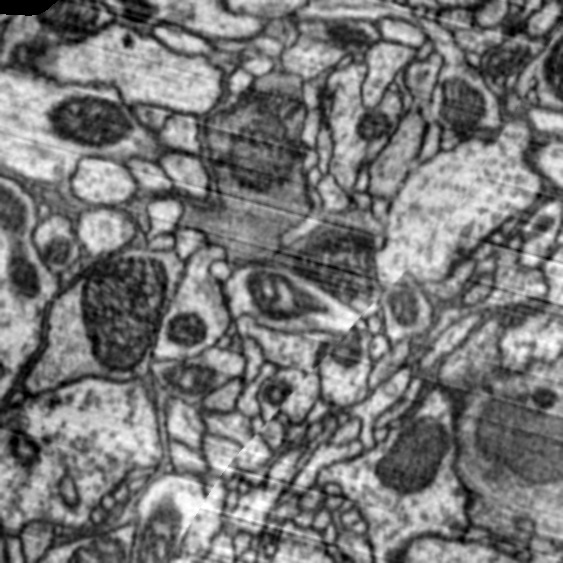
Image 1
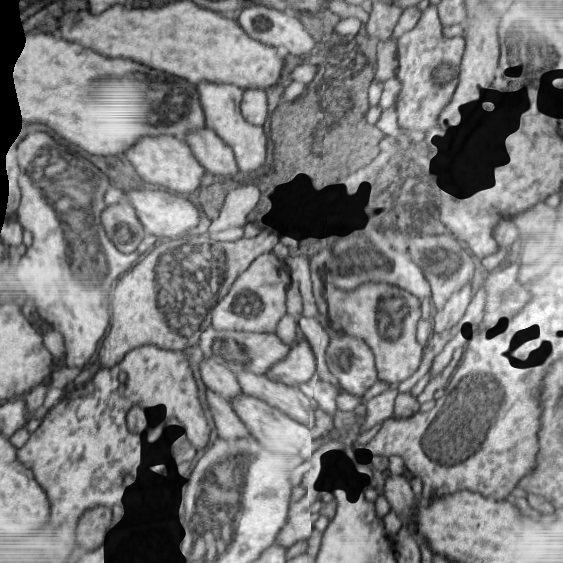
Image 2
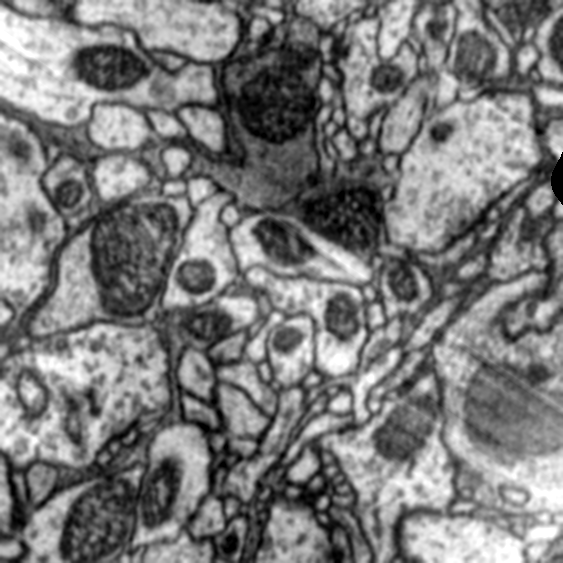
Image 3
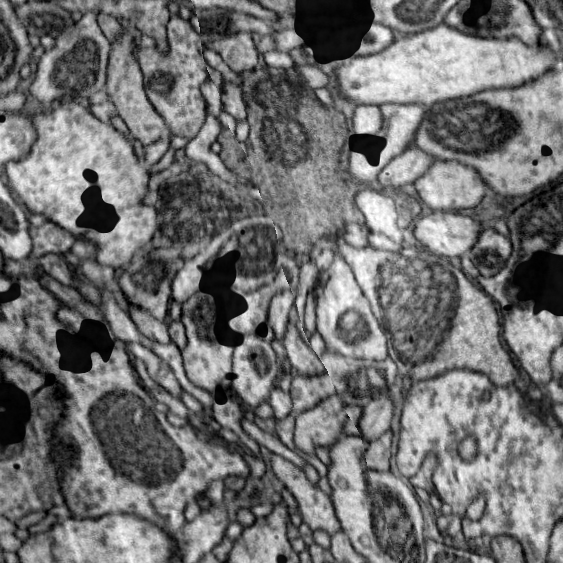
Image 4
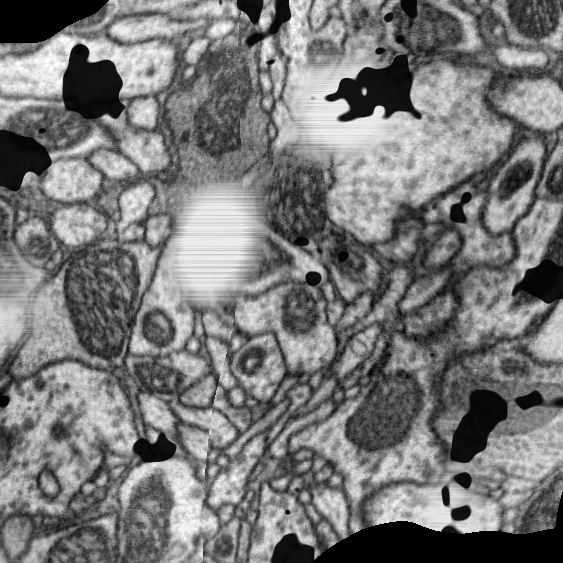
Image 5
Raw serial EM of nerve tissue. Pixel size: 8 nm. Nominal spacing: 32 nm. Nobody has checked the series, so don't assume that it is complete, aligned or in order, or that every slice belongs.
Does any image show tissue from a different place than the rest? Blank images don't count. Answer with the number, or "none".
none

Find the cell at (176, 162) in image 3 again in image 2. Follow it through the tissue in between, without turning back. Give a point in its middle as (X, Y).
(240, 203)

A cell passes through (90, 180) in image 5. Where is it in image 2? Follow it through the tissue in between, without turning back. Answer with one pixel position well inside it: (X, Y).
(167, 164)

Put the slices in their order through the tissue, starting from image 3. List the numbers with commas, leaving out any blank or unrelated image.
3, 1, 5, 4, 2

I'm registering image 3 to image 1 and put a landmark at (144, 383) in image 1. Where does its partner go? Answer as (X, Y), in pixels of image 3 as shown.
(152, 328)

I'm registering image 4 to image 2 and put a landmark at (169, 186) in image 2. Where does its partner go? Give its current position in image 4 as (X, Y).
(451, 205)

